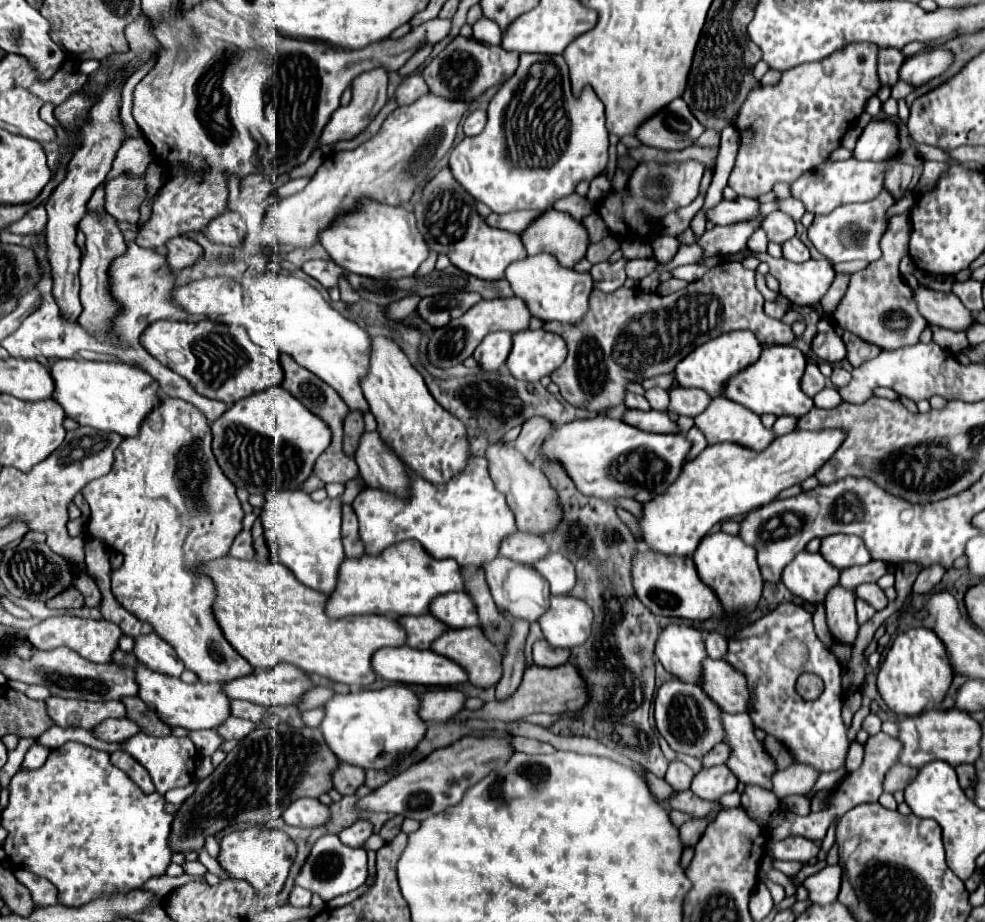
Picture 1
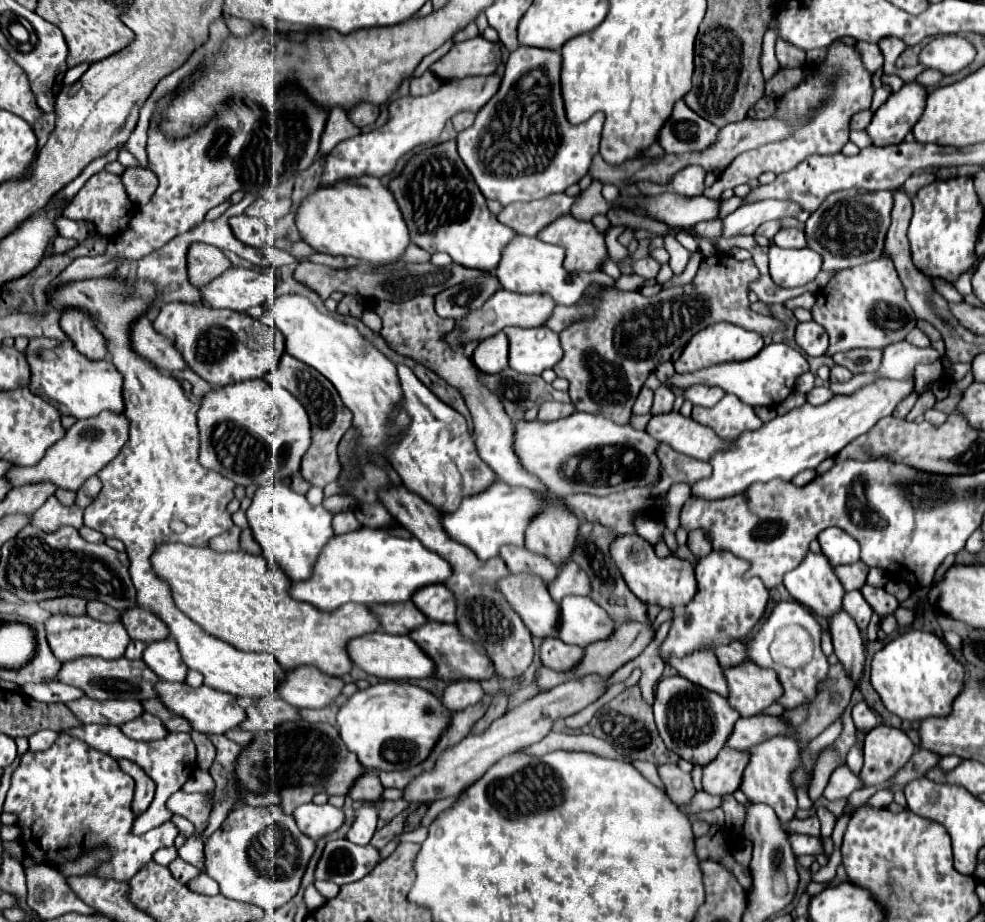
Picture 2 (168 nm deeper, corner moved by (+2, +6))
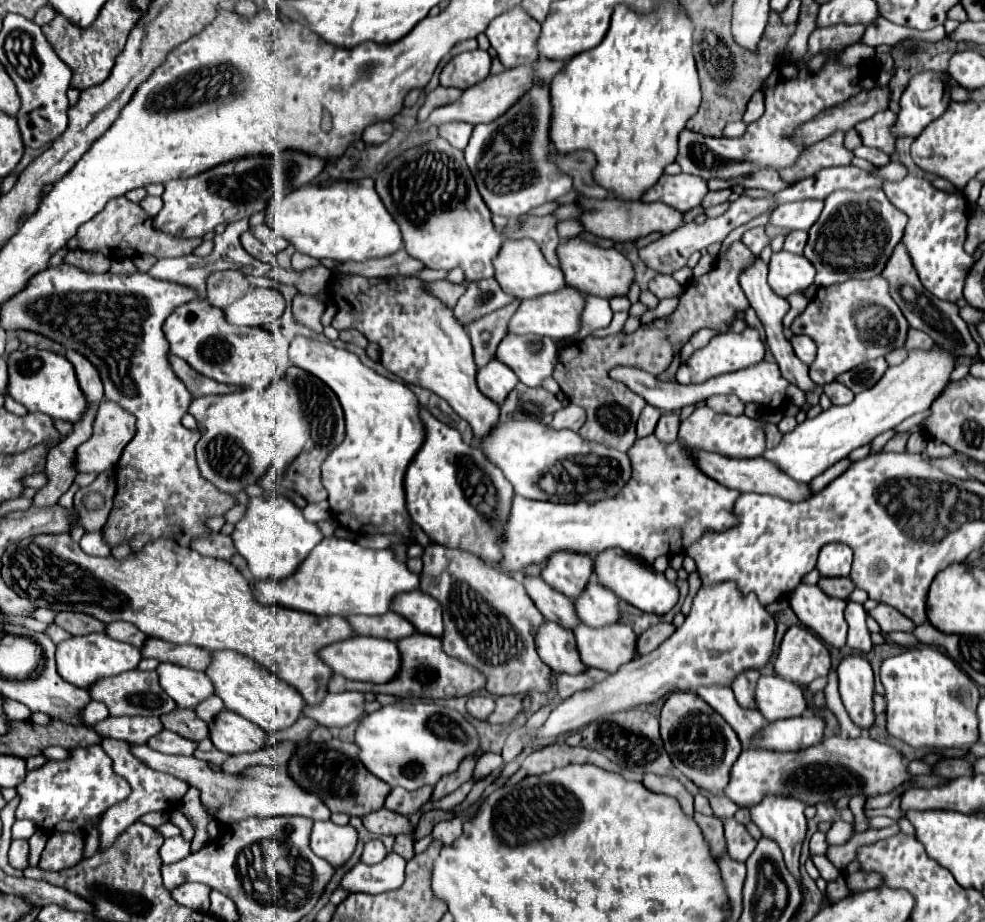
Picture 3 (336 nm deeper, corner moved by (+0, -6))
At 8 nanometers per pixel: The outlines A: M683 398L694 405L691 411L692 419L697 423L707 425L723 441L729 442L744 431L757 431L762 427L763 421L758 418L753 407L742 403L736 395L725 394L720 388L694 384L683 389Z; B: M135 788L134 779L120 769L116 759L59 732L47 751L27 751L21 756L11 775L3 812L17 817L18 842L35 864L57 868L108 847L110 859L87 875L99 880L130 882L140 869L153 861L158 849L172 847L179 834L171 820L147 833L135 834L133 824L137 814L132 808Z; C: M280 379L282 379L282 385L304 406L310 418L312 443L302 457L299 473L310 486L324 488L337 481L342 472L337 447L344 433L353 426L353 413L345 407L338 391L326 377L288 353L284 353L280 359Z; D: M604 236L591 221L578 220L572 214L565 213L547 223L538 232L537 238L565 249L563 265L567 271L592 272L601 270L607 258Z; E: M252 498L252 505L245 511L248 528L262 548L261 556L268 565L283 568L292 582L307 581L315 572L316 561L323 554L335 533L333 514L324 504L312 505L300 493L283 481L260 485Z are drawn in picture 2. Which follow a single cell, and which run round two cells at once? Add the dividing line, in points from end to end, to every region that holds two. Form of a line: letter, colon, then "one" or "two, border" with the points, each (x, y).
A: two, border (724, 393), (721, 399), (711, 406), (694, 406)
B: one
C: one
D: one
E: one

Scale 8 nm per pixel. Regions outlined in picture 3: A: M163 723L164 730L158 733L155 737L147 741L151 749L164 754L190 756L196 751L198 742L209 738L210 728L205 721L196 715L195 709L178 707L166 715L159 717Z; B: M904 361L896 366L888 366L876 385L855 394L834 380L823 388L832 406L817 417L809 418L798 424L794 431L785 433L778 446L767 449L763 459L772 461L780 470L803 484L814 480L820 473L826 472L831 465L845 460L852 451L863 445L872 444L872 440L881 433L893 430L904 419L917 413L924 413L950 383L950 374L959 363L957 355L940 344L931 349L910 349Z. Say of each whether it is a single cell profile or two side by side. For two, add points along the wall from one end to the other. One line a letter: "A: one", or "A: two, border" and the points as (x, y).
A: two, border (164, 729), (173, 730), (185, 738), (190, 738), (197, 742)
B: two, border (855, 394), (849, 402), (843, 405), (832, 406)

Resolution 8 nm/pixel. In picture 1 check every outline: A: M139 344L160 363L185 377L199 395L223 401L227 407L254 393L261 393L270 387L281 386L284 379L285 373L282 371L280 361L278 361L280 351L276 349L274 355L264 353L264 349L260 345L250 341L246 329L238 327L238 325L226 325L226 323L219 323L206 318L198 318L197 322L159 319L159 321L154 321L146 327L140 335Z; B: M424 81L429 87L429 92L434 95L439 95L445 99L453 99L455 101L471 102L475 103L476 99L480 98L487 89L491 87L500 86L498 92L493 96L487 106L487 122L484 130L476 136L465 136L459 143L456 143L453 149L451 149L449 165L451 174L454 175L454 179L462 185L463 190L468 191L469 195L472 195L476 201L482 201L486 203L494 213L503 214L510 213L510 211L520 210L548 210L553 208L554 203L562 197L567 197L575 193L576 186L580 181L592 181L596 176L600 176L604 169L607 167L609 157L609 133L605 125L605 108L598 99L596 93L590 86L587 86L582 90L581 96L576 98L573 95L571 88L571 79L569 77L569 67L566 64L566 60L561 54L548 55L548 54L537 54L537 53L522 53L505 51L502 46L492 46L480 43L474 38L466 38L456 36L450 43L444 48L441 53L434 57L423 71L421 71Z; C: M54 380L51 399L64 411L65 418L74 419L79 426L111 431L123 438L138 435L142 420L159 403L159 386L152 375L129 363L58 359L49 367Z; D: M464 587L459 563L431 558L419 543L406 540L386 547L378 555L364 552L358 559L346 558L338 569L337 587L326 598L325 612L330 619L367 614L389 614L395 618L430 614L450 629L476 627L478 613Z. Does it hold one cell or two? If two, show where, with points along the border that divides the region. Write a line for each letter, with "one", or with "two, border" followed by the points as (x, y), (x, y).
A: one
B: two, border (519, 54), (515, 70), (500, 86)
C: one
D: two, border (463, 591), (452, 590), (435, 597), (428, 607), (429, 613)

